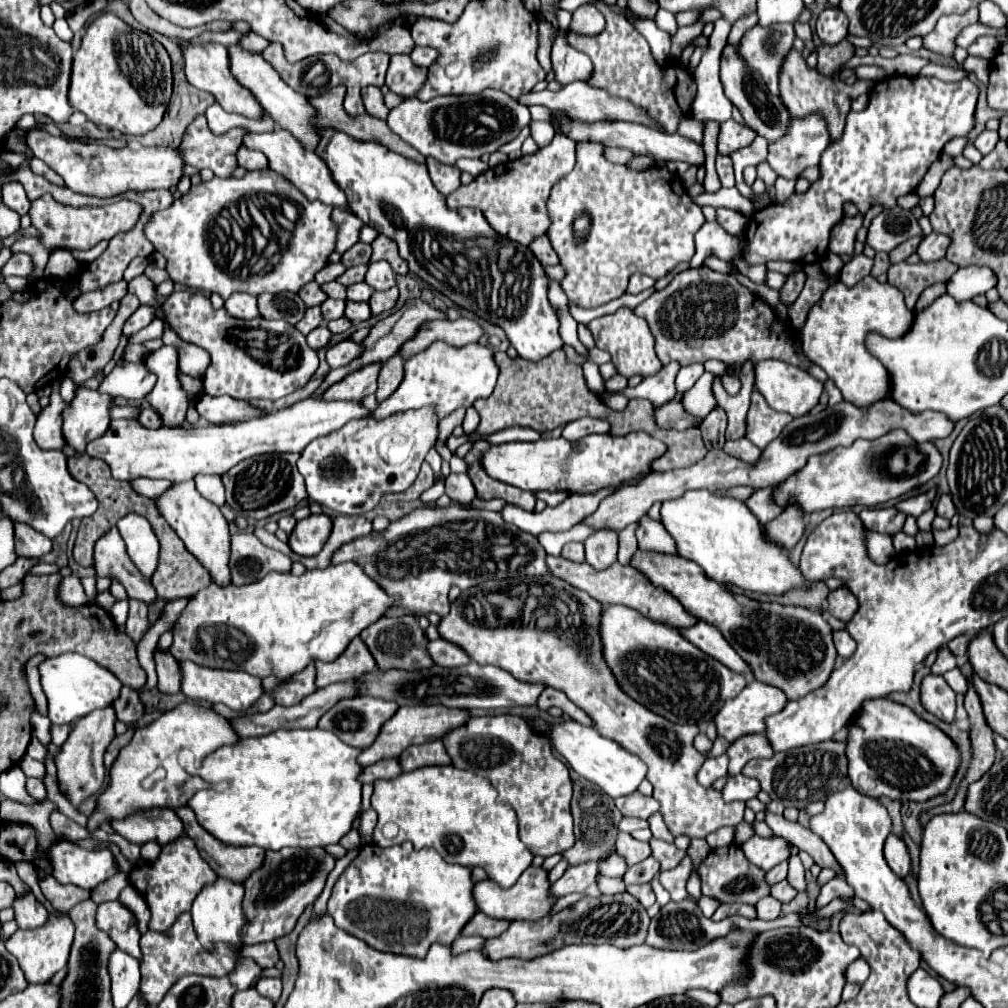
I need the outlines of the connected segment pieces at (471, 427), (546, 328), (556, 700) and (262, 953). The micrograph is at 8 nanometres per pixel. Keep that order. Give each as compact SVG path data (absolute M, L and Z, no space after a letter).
M469 407L469 409L467 409L467 415L465 415L465 421L463 421L465 433L467 433L467 435L473 433L473 431L477 429L477 425L479 425L479 413L475 411L475 407Z
M327 129L325 135L321 135L321 147L317 147L315 153L325 159L333 171L333 179L349 199L349 209L365 225L373 227L381 235L387 235L399 245L399 255L409 263L411 273L421 277L435 291L447 295L455 305L501 327L509 343L517 349L519 357L539 361L551 351L561 349L563 339L559 337L559 321L547 301L549 279L539 259L529 247L513 243L511 239L493 231L479 209L449 209L445 195L435 189L425 163L413 163L411 159L405 159L375 141L355 141L335 129Z
M545 687L543 693L541 693L539 699L537 699L537 707L539 707L541 711L547 711L547 709L553 707L553 705L559 707L563 713L567 713L571 719L579 721L581 725L591 725L591 719L589 719L577 705L573 705L563 691L553 689L553 687Z
M269 941L269 943L257 943L257 945L245 945L243 947L243 955L245 957L253 957L265 969L273 967L279 961L279 951L277 951L277 947L275 947L273 941Z

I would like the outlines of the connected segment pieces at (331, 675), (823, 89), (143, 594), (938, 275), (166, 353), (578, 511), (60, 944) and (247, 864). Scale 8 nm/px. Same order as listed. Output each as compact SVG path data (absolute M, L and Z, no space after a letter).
M355 637L341 653L341 657L337 657L333 663L315 663L315 669L317 669L315 685L325 687L331 683L349 681L365 671L373 671L375 667L377 663L371 657L367 645L363 643L361 637Z
M793 49L793 53L789 53L785 57L781 75L779 75L779 89L781 89L781 99L787 105L789 113L795 119L803 119L807 115L821 115L827 121L827 129L829 129L829 137L831 143L839 141L839 137L843 135L843 125L847 119L847 113L851 111L851 103L861 95L873 89L873 83L867 79L857 81L855 85L847 85L839 79L831 79L825 75L819 75L815 69L809 69L805 59L801 57L801 53L797 53Z
M111 527L101 539L97 539L93 557L95 557L93 567L97 571L97 577L117 579L125 587L129 597L141 599L145 603L157 599L151 581L145 579L129 559L117 527Z
M941 259L933 263L895 263L889 267L889 283L895 285L903 295L905 295L905 305L907 309L915 309L915 303L921 295L921 291L937 281L947 283L949 277L957 271L957 265Z
M163 345L161 349L151 351L145 359L145 367L157 375L157 383L151 393L145 395L145 401L157 411L161 425L181 427L189 411L189 393L181 387L177 375L175 347Z
M597 491L597 495L569 495L561 505L545 507L541 513L525 511L515 505L505 505L501 515L507 523L513 523L521 531L529 531L533 535L541 535L547 531L557 533L577 525L583 515L591 515L601 499L611 493L613 491Z
M57 911L57 913L49 913L47 923L41 927L17 929L7 939L5 947L13 955L17 955L21 969L25 971L25 977L29 983L47 983L53 973L61 971L65 967L67 957L69 957L69 949L73 943L73 935L75 935L75 923L71 921L71 917L65 911Z
M189 807L177 809L177 815L185 823L185 833L191 837L201 851L201 857L213 867L213 871L223 877L231 879L233 883L245 883L249 875L261 867L265 861L265 849L261 847L229 847L221 841L213 839L195 819L193 811Z

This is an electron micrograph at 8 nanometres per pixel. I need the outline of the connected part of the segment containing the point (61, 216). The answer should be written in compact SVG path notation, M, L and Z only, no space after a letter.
M43 195L39 199L35 199L31 203L29 209L29 217L31 217L31 225L39 231L39 241L45 249L67 249L67 251L87 251L93 245L97 245L101 239L111 239L115 233L119 231L129 231L137 217L141 213L141 207L133 201L119 201L113 205L105 205L105 207L65 207L61 203L57 203L51 195Z

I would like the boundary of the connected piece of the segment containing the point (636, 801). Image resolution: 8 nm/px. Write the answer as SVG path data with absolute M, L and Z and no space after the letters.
M639 791L615 799L615 805L623 811L623 815L641 817L641 819L649 819L653 813L659 811L659 803L653 797L641 795Z

